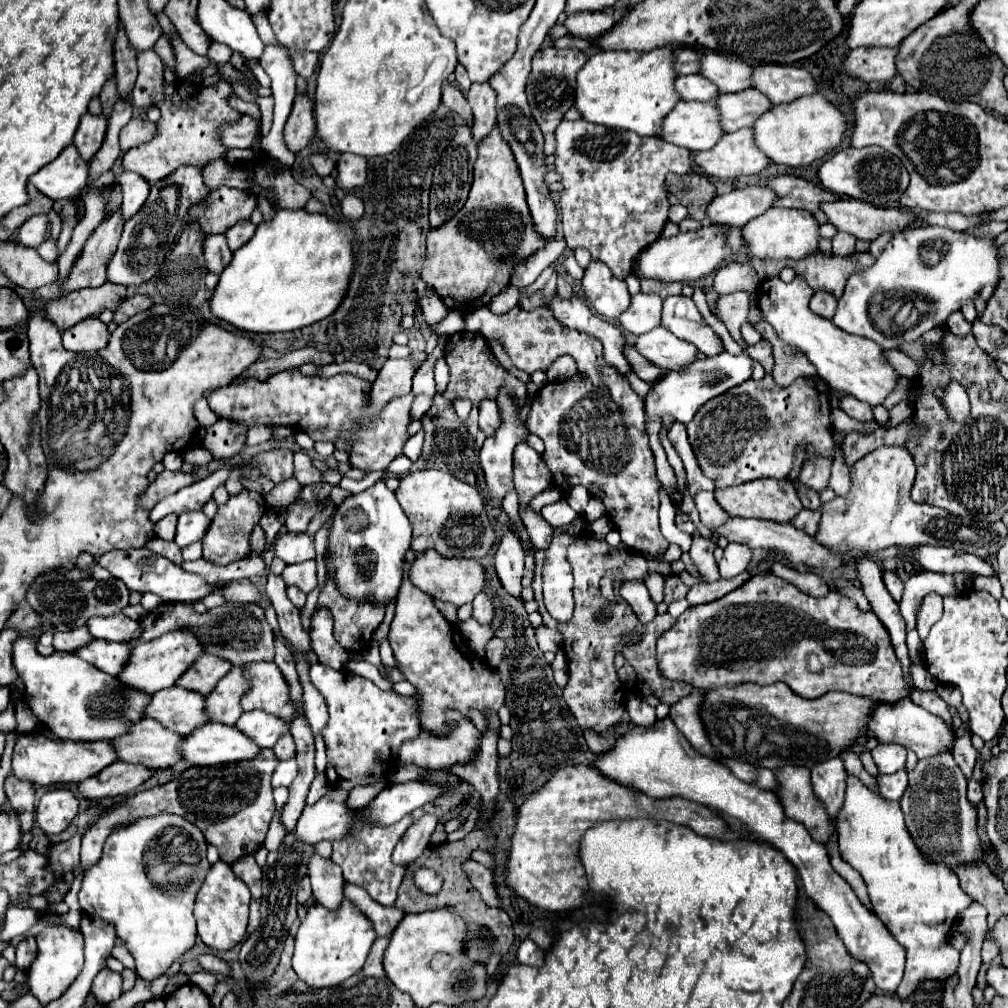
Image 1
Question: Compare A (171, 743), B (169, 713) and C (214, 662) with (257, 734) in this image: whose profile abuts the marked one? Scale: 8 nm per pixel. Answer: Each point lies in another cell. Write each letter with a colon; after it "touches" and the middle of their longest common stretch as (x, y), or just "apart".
A: apart
B: apart
C: apart

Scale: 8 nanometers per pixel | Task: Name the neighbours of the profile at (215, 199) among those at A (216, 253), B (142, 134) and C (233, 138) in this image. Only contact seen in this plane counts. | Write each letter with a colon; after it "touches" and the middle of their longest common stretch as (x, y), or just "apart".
A: touches (215, 233)
B: apart
C: apart

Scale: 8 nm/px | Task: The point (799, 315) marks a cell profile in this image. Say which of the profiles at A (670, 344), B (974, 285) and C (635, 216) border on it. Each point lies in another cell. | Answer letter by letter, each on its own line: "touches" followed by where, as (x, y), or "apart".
A: apart
B: touches (855, 334)
C: apart

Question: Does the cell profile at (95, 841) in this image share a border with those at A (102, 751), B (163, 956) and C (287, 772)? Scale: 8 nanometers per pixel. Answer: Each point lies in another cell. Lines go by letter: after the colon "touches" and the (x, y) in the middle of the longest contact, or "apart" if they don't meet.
A: apart
B: touches (146, 817)
C: touches (272, 775)

